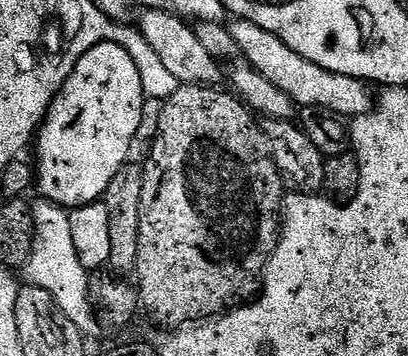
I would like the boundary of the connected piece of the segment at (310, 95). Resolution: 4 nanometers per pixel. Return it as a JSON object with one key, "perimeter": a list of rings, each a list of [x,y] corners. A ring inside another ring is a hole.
{"perimeter":[[[234,18],[232,22],[228,24],[229,32],[237,51],[245,54],[242,55],[244,62],[263,73],[263,77],[267,77],[267,81],[271,81],[275,89],[283,89],[283,93],[287,93],[287,97],[291,97],[291,101],[298,108],[322,107],[331,109],[342,117],[356,117],[370,110],[370,88],[362,80],[350,75],[336,75],[315,65],[315,61],[299,57],[299,53],[295,53],[295,49],[287,49],[287,45],[283,45],[283,41],[275,37],[275,33],[267,33],[267,29],[259,29],[259,25],[251,21]]]}

